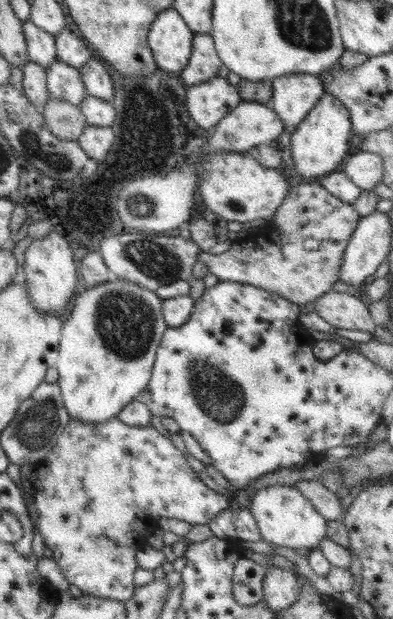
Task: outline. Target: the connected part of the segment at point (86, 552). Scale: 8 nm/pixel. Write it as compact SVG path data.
M117 417L110 418L102 423L82 423L81 421L70 419L64 431L60 435L57 444L51 448L51 452L45 459L41 459L37 464L37 482L33 484L32 498L34 506L39 514L39 519L35 528L44 538L45 548L51 550L51 560L57 564L59 572L67 584L76 586L86 595L117 600L127 603L135 595L134 574L137 568L136 554L139 551L139 544L157 528L157 522L162 516L177 518L189 524L208 524L208 522L230 506L227 497L213 491L197 477L197 473L191 468L191 465L185 460L185 455L173 443L171 438L161 435L157 429L150 424L146 427L136 427L121 422Z

